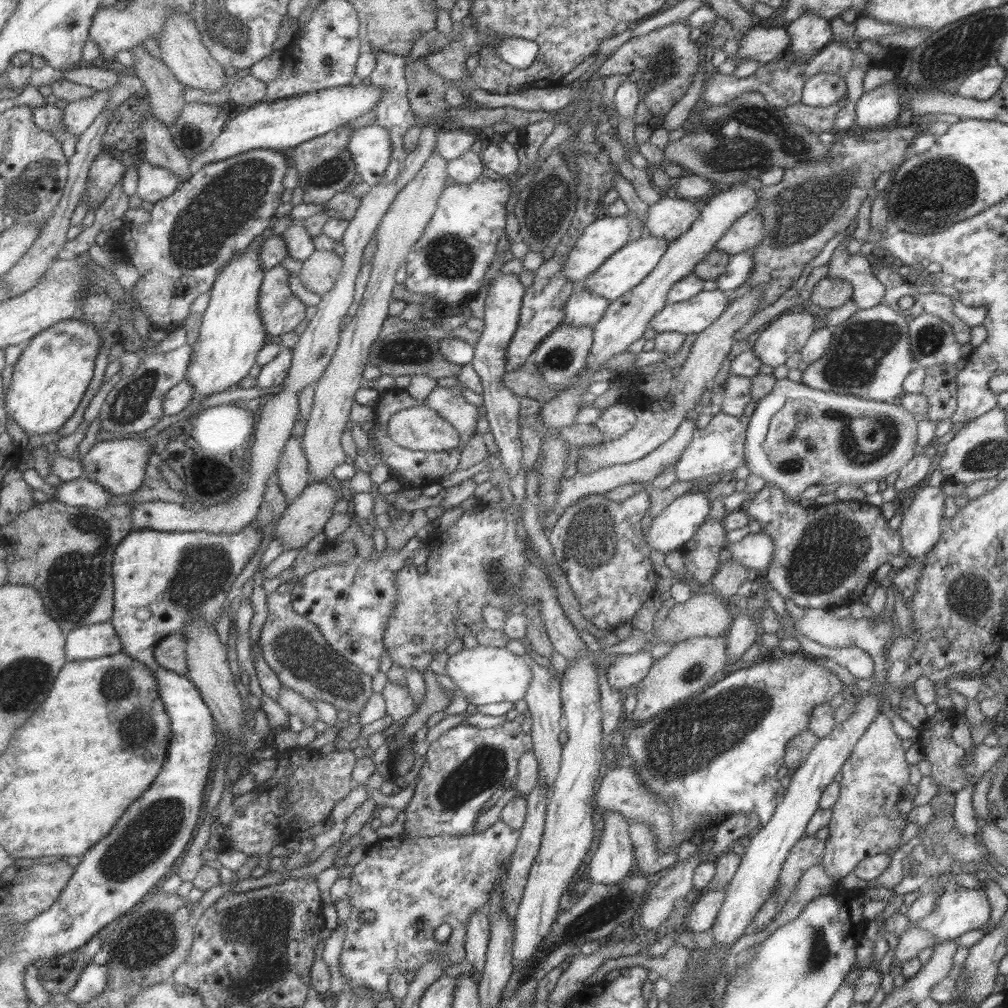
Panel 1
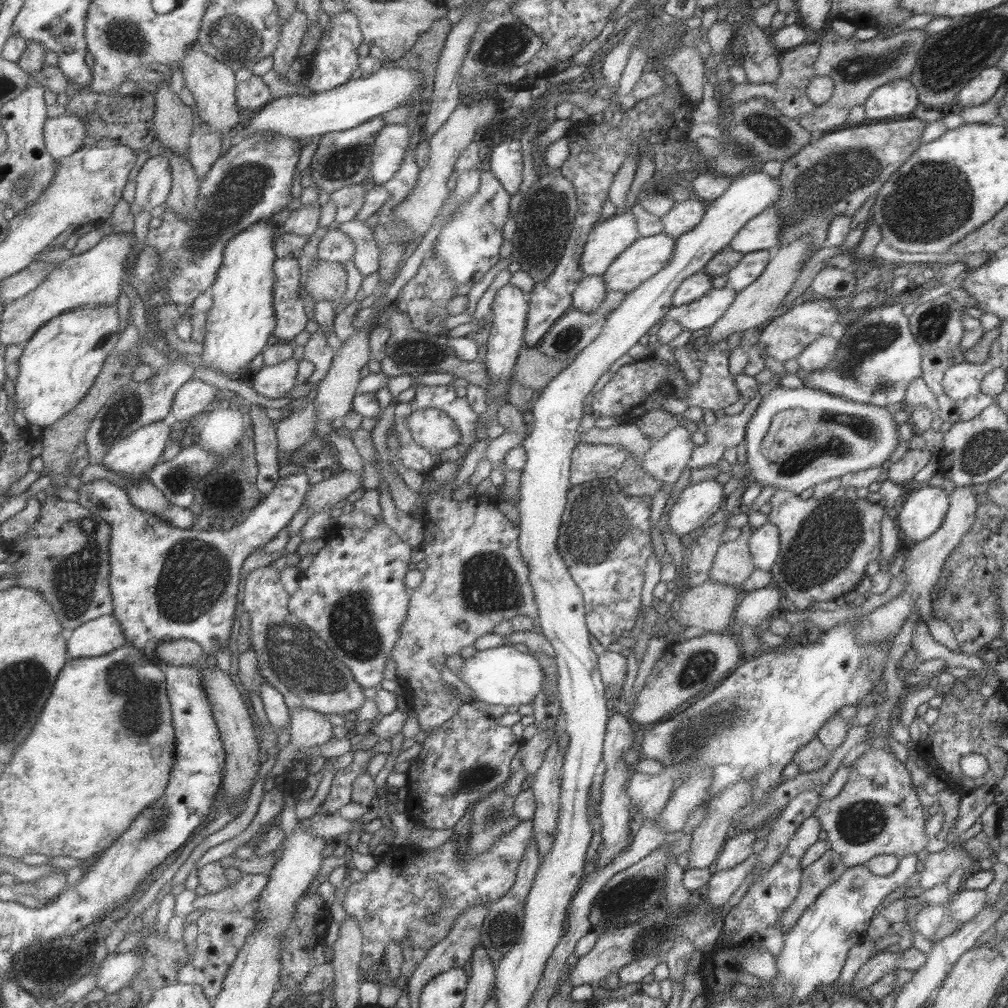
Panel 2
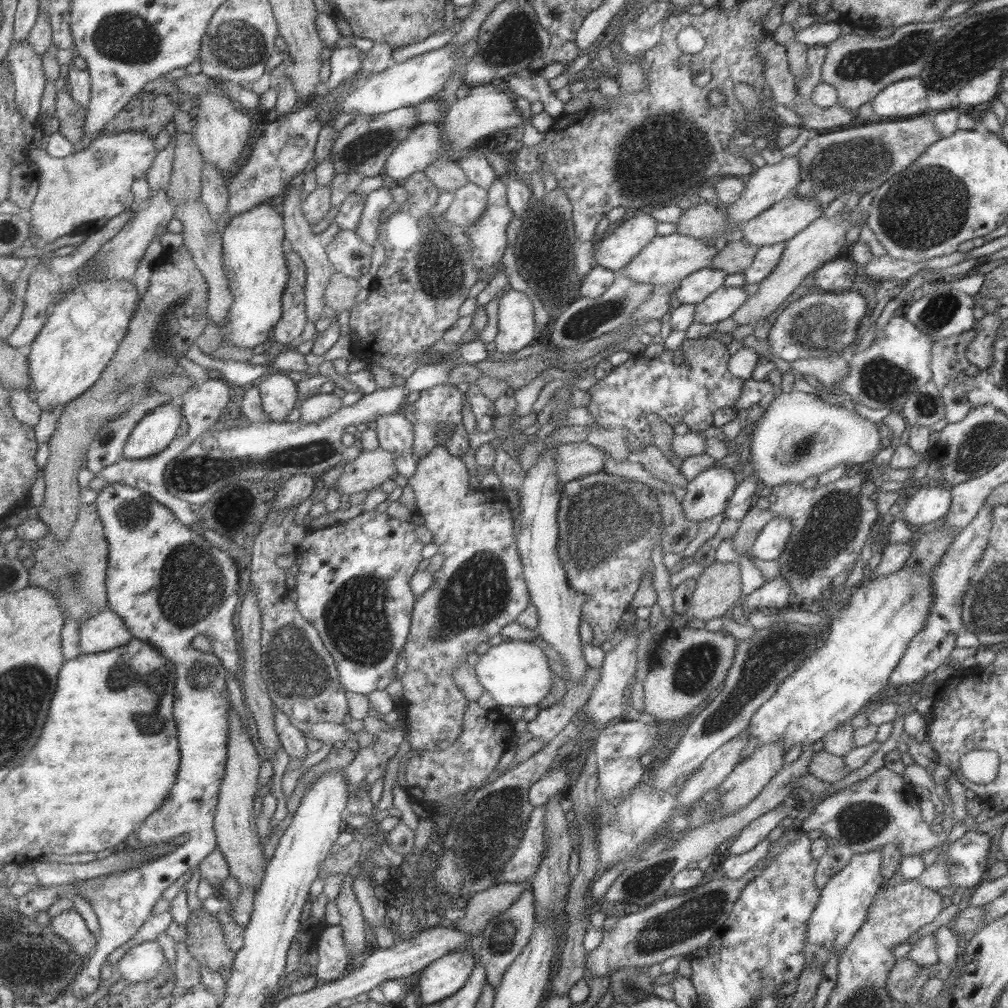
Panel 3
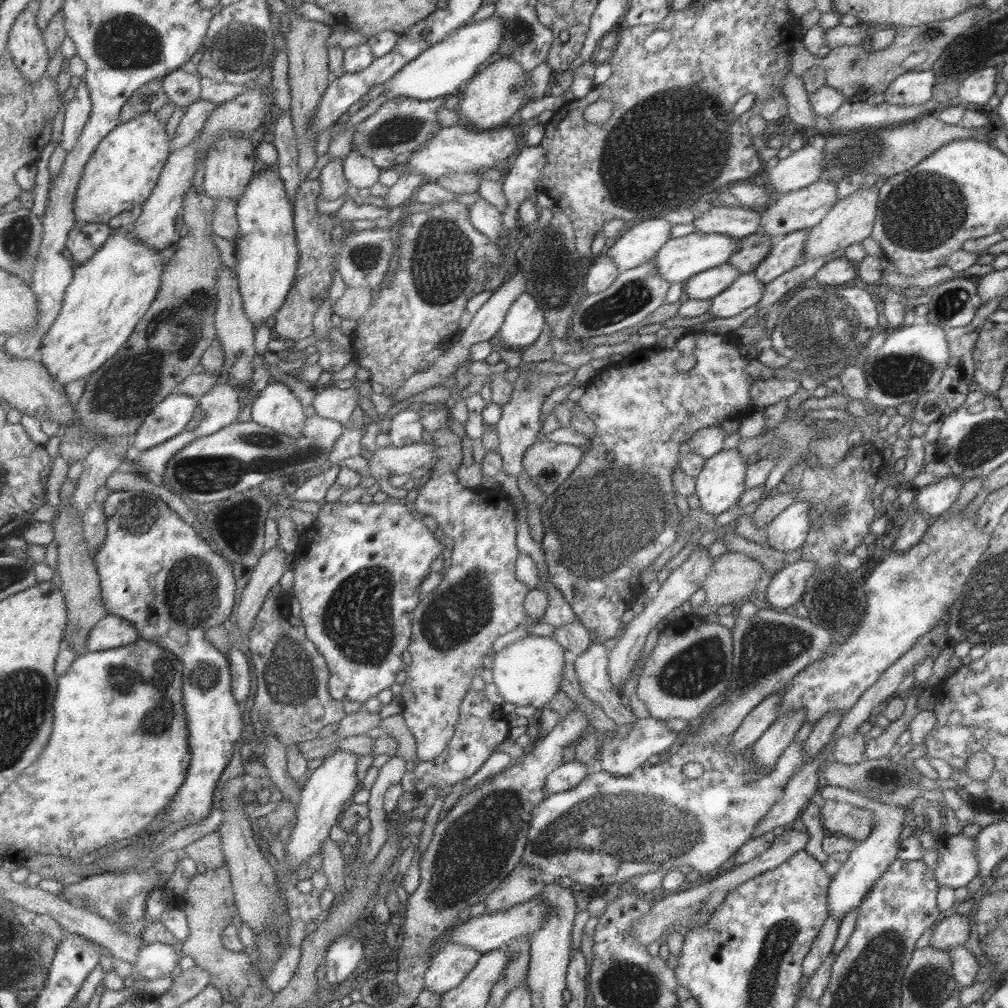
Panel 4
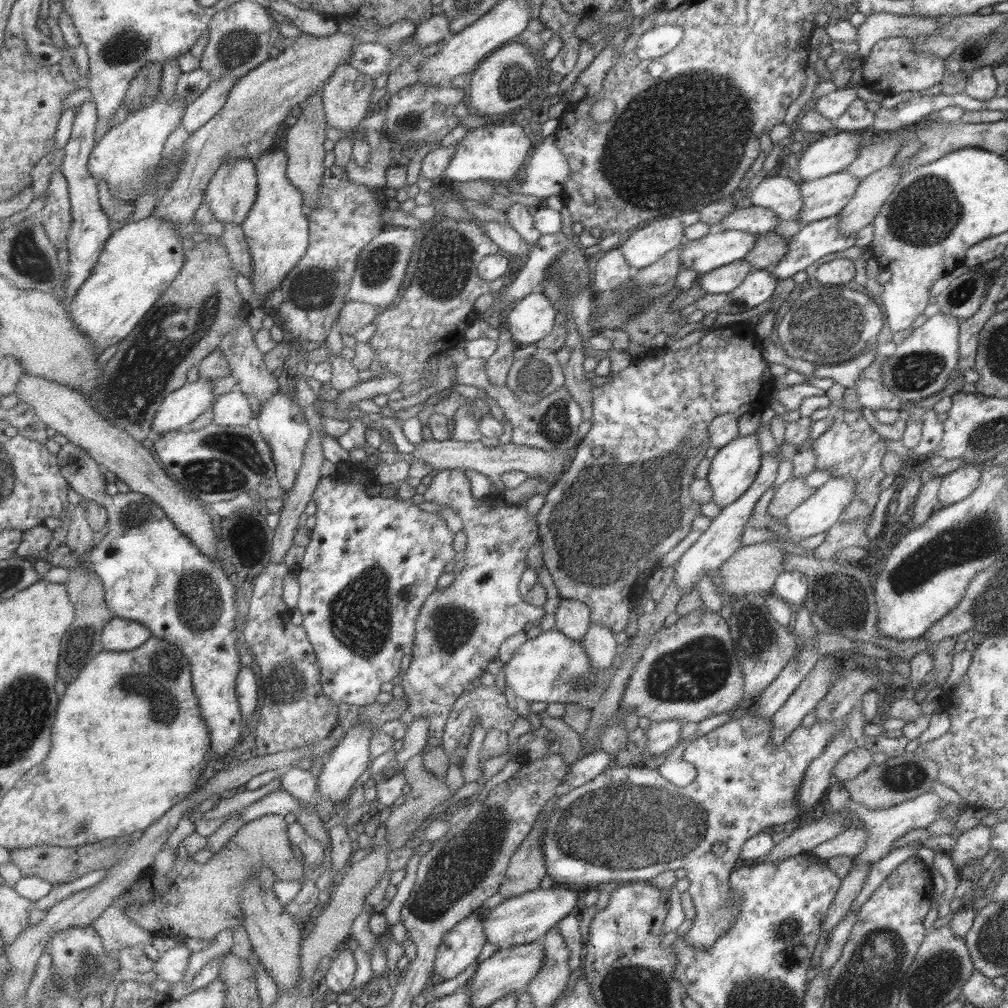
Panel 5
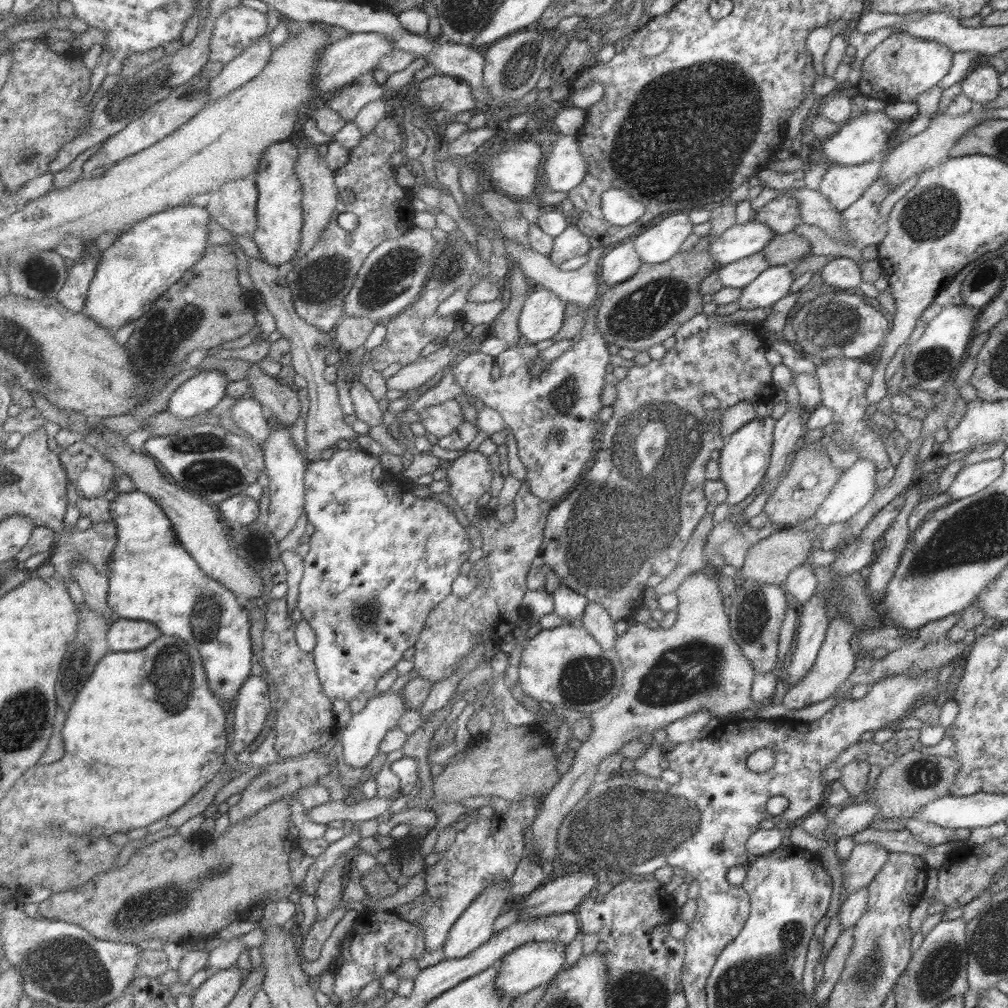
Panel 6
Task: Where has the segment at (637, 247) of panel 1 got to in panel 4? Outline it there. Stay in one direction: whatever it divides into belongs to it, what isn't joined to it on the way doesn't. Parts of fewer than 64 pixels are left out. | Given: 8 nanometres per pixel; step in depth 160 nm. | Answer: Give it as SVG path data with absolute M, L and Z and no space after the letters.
M695 231L686 236L670 238L651 259L654 260L656 273L669 284L683 283L694 274L727 262L730 255L738 249L738 243L738 240L724 234L705 234Z

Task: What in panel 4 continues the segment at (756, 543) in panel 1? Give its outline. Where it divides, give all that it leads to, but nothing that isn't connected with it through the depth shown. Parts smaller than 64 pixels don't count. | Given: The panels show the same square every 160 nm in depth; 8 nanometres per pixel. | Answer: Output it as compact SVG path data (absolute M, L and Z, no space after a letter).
M795 501L787 506L765 527L767 546L783 552L801 547L810 529L809 511L807 501Z

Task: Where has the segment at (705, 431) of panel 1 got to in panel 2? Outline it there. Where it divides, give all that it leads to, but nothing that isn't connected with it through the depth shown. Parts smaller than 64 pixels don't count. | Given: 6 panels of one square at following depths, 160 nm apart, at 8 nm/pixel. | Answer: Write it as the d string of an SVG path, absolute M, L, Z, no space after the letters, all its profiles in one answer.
M750 401L738 414L715 419L713 425L706 429L706 442L699 446L694 445L686 466L695 470L716 465L726 448L737 446L744 440L747 422L756 406L756 401Z

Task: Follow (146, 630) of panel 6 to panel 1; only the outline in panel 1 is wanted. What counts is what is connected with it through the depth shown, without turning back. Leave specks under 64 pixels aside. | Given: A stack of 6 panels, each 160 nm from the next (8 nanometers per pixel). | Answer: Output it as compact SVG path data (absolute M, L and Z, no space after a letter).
M112 621L85 625L67 632L66 655L72 659L94 659L124 650L122 638Z

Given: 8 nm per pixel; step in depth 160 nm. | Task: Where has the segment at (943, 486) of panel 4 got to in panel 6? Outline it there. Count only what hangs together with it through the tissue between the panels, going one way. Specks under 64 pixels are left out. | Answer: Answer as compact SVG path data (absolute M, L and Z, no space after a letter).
M1001 458L965 465L957 473L946 492L953 501L971 496L993 483L1002 473L1002 469L1003 460Z

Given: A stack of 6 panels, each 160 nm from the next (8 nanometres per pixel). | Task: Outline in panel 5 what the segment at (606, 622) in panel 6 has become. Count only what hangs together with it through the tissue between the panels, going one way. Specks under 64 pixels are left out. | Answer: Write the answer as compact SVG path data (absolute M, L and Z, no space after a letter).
M590 621L588 629L580 641L594 669L602 671L608 666L612 666L617 643L615 643L615 632L608 626Z

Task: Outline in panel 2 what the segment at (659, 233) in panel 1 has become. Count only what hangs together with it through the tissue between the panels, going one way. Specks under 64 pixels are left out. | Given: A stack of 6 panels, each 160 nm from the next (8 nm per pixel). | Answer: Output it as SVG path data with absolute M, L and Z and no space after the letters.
M697 198L674 202L672 209L660 217L663 226L663 233L670 237L677 237L685 234L694 226L699 224L703 218L707 202Z

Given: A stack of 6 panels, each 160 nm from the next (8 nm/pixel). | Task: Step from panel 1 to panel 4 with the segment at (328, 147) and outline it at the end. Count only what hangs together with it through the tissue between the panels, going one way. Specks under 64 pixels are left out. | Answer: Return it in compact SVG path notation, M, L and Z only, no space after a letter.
M447 96L422 101L407 97L385 99L373 114L356 126L351 151L360 152L361 156L370 158L380 170L392 168L392 161L397 154L415 152L422 142L432 137L431 133L442 128L436 116L445 100Z

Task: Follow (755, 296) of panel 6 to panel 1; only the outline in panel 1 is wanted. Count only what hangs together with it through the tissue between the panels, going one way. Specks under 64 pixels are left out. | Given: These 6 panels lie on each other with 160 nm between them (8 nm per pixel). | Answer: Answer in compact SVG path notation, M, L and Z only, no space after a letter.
M702 290L684 300L666 305L649 320L647 329L659 332L677 332L678 334L699 334L717 319L728 305L723 291Z

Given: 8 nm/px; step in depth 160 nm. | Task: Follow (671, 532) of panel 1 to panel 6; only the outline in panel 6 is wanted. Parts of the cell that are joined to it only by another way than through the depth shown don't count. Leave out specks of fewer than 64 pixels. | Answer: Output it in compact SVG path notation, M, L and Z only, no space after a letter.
M770 417L751 419L732 432L724 441L719 454L719 482L727 487L725 504L733 507L745 500L760 484L771 452L774 431L774 419Z

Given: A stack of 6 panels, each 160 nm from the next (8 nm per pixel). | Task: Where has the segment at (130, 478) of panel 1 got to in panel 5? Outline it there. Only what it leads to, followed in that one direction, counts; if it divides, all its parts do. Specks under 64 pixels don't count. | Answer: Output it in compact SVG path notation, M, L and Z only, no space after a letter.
M199 378L196 382L187 382L182 388L169 394L162 403L154 420L152 440L161 432L173 433L187 429L199 414L211 409L214 400L209 379Z

